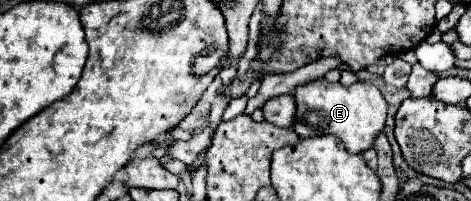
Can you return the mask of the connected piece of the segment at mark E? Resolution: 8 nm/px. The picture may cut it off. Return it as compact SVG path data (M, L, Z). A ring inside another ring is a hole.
M320 78L296 86L294 100L296 114L292 130L300 138L334 134L344 142L350 154L362 154L364 150L372 148L374 138L386 124L386 100L380 94L380 90L368 82L356 82L350 88L346 88L340 82L326 82L324 78Z

